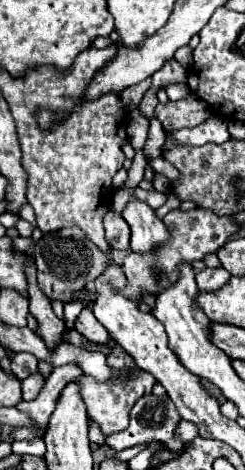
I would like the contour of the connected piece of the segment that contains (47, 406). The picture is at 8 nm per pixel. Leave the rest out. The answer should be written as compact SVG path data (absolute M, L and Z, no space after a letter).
M67 364L67 366L61 366L61 368L53 368L53 374L49 374L41 394L31 402L27 402L27 400L19 402L17 408L25 410L29 414L29 418L33 418L35 422L41 422L41 426L47 426L49 416L55 410L55 402L57 402L61 390L65 388L65 382L71 382L79 374L81 374L81 370L77 366L73 366L73 364Z

